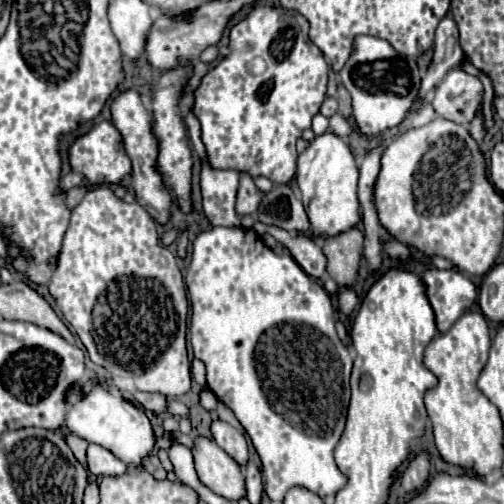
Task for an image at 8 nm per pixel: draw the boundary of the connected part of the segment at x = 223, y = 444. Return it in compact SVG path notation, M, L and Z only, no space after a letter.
M214 420L212 422L212 436L214 436L216 444L228 456L232 456L240 466L244 466L248 462L248 442L246 442L244 432L240 432L238 428L230 426L228 422Z

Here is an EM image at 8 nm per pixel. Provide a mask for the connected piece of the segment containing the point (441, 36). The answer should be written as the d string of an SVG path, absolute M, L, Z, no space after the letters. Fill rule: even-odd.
M444 18L436 28L434 38L434 56L422 78L418 100L426 100L428 94L436 88L436 84L446 76L448 70L458 66L464 60L464 52L458 42L458 28L452 18Z

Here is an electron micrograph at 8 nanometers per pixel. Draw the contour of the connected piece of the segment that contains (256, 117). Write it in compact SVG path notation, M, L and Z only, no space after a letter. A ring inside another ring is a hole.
M256 4L252 12L248 14L246 20L240 20L232 30L230 30L230 56L220 60L202 80L202 86L196 90L196 104L194 104L194 114L198 116L202 124L202 142L208 152L208 160L214 168L234 168L238 172L248 172L252 178L256 176L266 176L274 184L286 184L296 176L296 140L302 136L306 128L310 128L312 118L318 114L318 108L326 96L326 82L328 82L328 64L322 56L322 52L310 42L308 38L308 22L304 16L292 10L284 8L272 8L266 4Z

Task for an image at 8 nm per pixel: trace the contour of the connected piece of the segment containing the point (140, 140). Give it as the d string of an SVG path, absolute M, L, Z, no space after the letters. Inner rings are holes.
M124 90L120 92L112 106L112 124L118 128L118 132L122 134L124 140L124 148L128 158L132 160L132 188L136 190L136 200L142 208L146 208L146 212L158 220L160 224L164 224L168 220L168 208L172 204L172 194L162 186L162 178L160 174L156 174L156 156L158 156L158 142L152 134L152 118L146 112L146 108L140 102L140 96L136 90Z

